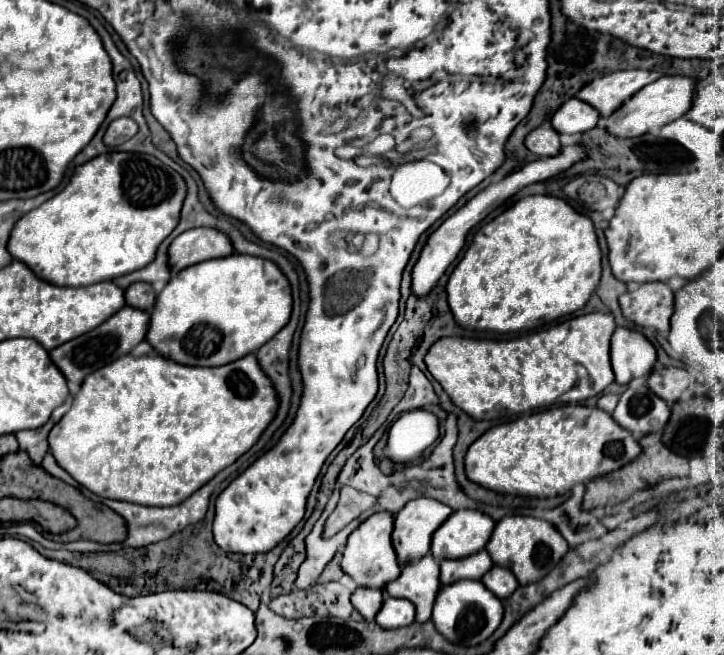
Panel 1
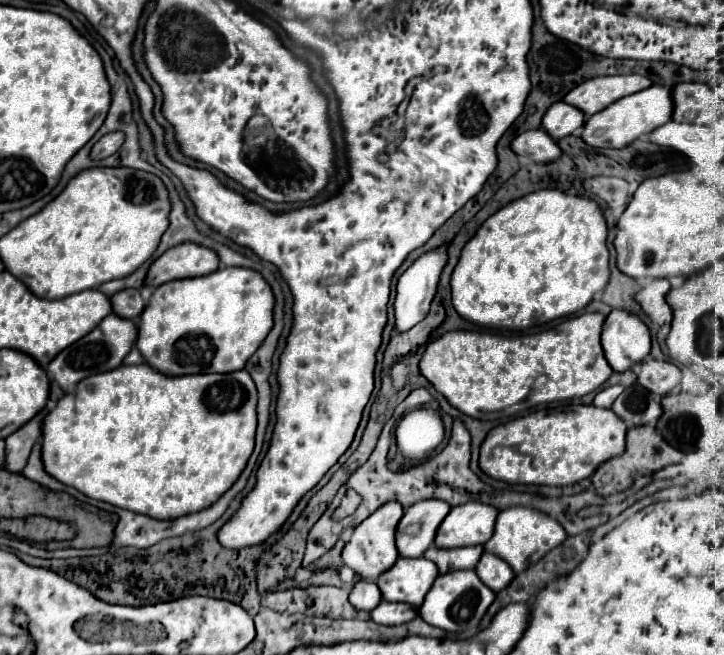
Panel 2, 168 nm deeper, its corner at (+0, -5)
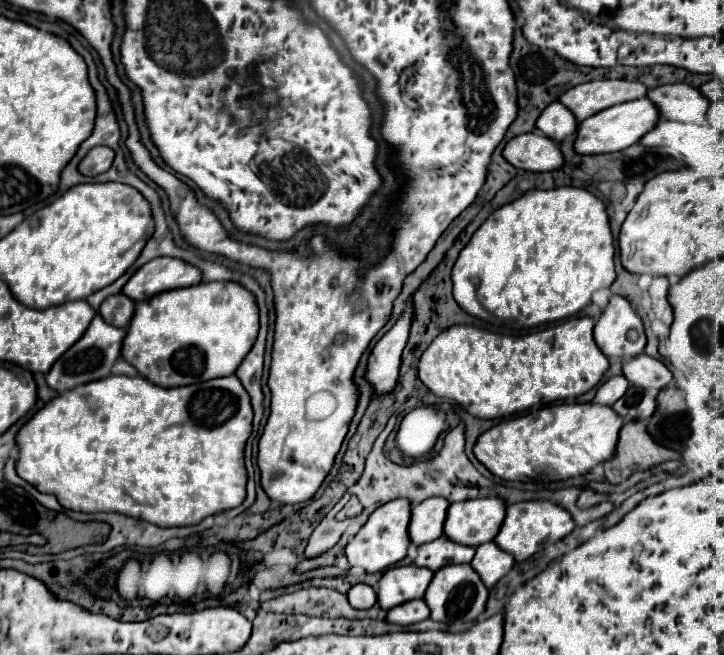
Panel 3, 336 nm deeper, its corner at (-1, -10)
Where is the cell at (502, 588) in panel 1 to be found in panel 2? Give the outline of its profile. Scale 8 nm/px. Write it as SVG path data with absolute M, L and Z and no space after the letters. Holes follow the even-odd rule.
M490 553L482 555L476 567L476 573L482 579L482 583L490 587L494 593L500 593L502 589L506 589L514 579L514 571L510 571L510 565Z

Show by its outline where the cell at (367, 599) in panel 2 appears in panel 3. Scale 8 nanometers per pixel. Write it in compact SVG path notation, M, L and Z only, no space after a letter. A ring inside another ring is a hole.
M355 584L349 590L347 598L349 598L349 604L353 608L359 608L359 610L367 610L377 602L375 600L375 590L371 586L367 586L367 584Z

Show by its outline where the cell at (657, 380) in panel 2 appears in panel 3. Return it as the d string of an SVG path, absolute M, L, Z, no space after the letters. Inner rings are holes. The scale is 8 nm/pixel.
M639 354L631 358L627 364L623 364L623 374L631 384L641 388L663 390L673 382L669 368L661 360L651 358L647 354Z

